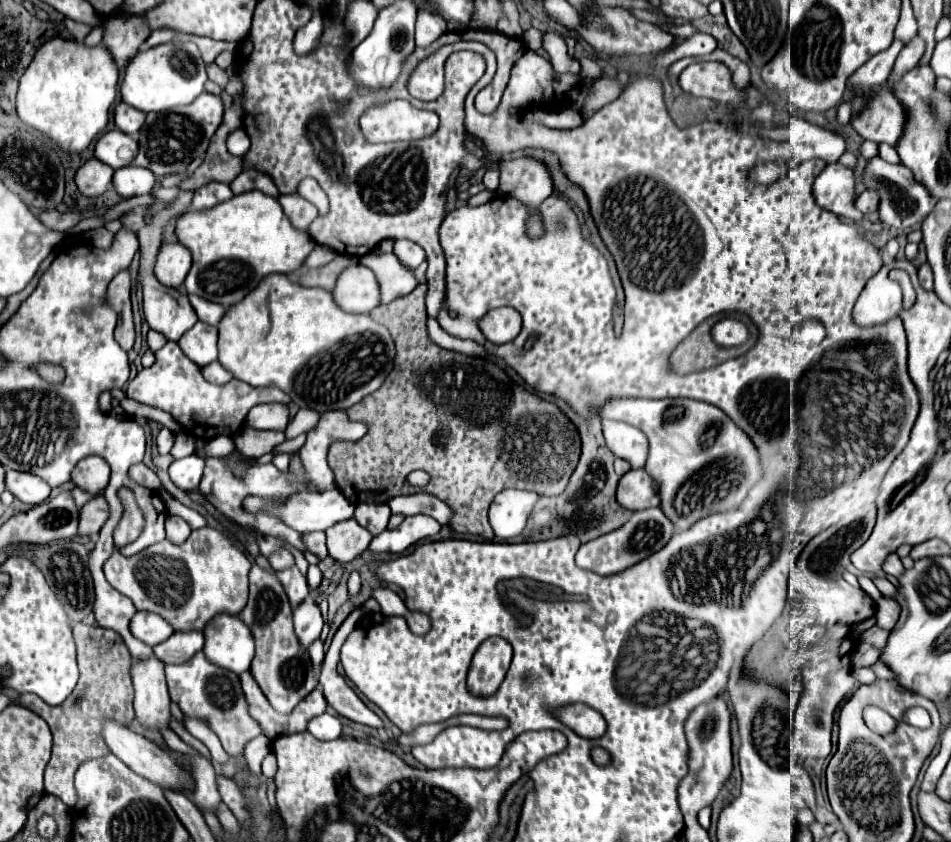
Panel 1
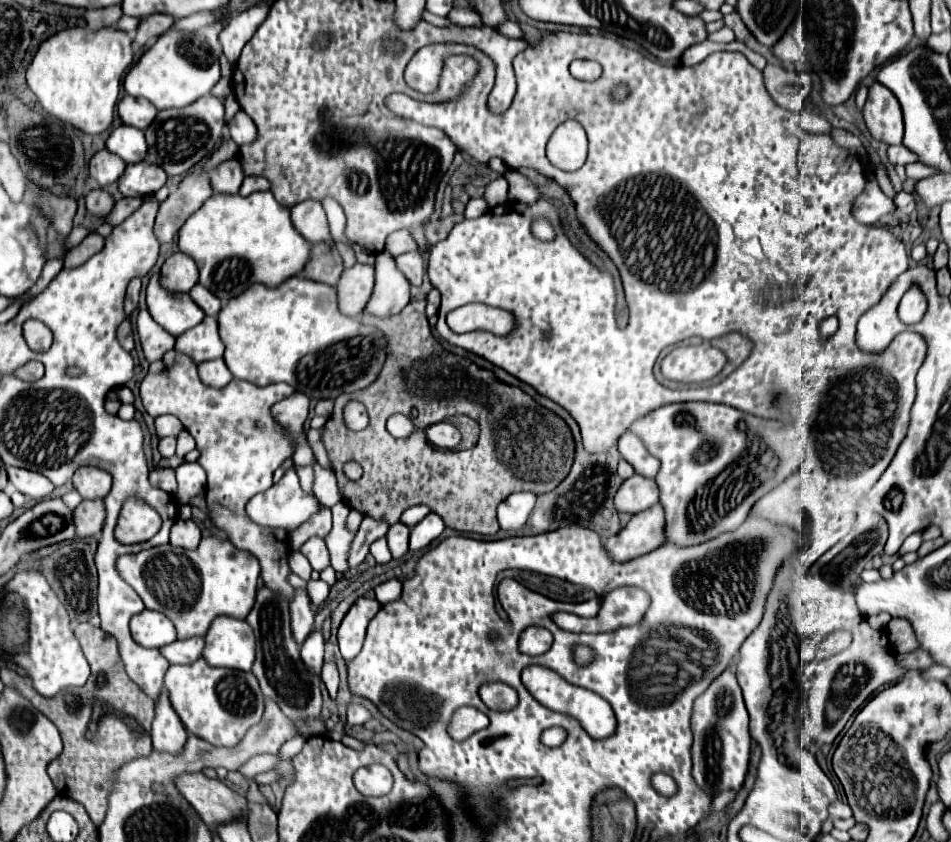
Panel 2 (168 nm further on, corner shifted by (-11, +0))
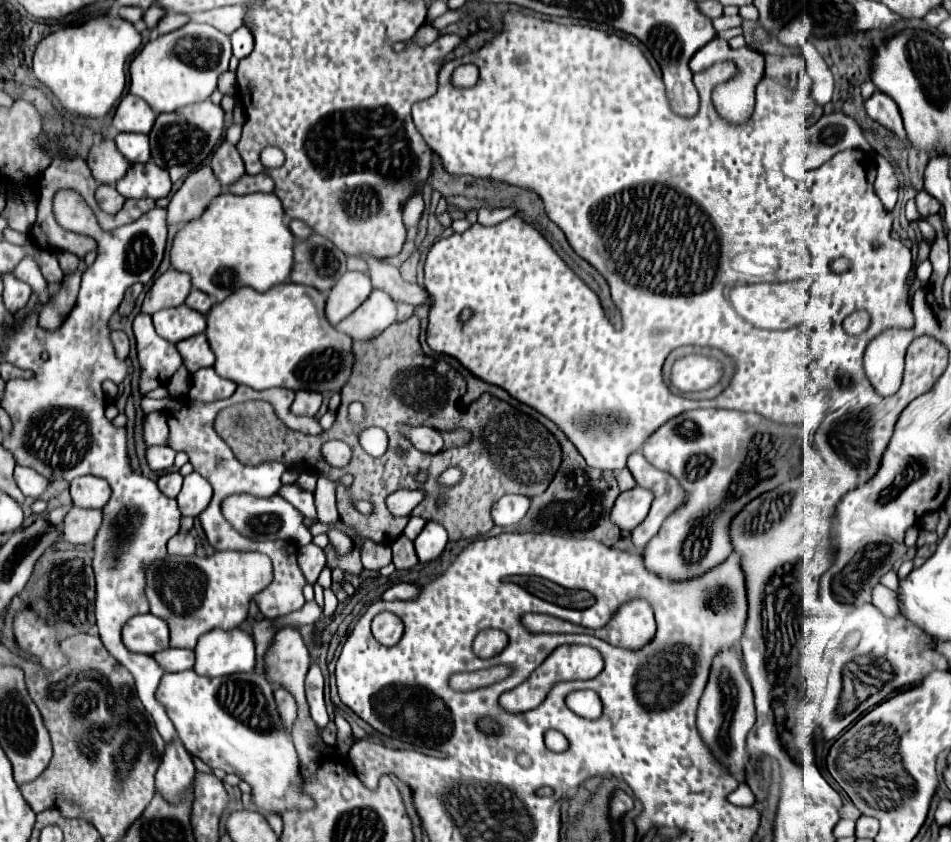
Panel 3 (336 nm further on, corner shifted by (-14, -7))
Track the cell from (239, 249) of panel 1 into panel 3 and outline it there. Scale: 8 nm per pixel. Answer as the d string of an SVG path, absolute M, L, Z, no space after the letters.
M230 192L220 194L210 202L210 208L190 224L184 224L172 242L170 252L172 268L188 272L192 276L192 286L206 292L214 302L226 300L238 288L250 286L258 292L268 292L272 286L278 286L290 278L294 264L294 236L284 224L282 202L274 194L246 194L236 196Z

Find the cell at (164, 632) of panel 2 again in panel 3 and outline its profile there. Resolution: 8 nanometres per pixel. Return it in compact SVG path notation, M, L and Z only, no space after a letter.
M140 614L126 622L122 640L128 650L142 654L156 654L170 648L168 624L152 614Z

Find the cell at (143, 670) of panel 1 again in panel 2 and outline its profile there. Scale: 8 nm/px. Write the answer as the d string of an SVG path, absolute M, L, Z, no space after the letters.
M167 691L161 693L155 705L155 721L151 737L153 737L153 749L163 753L183 753L183 745L187 743L187 729L171 709Z

